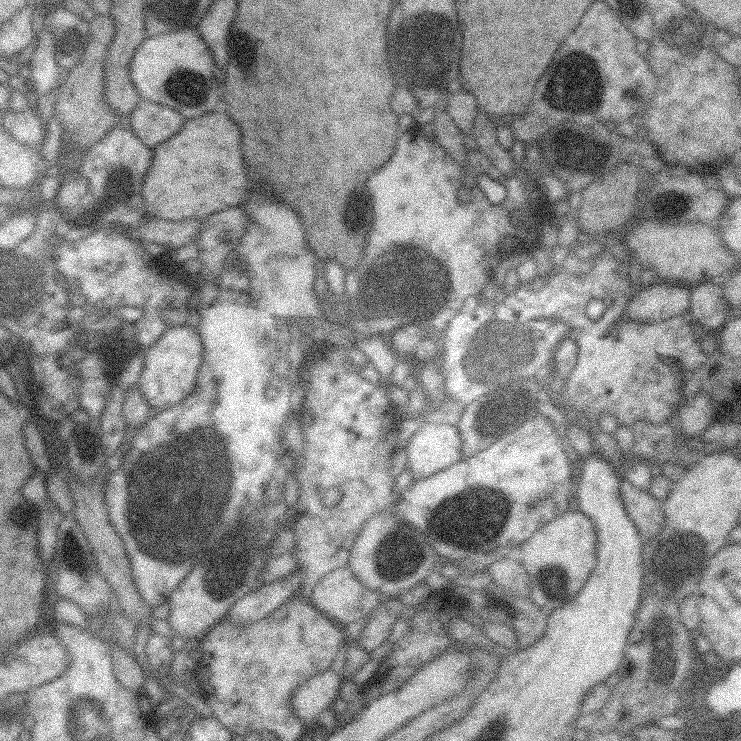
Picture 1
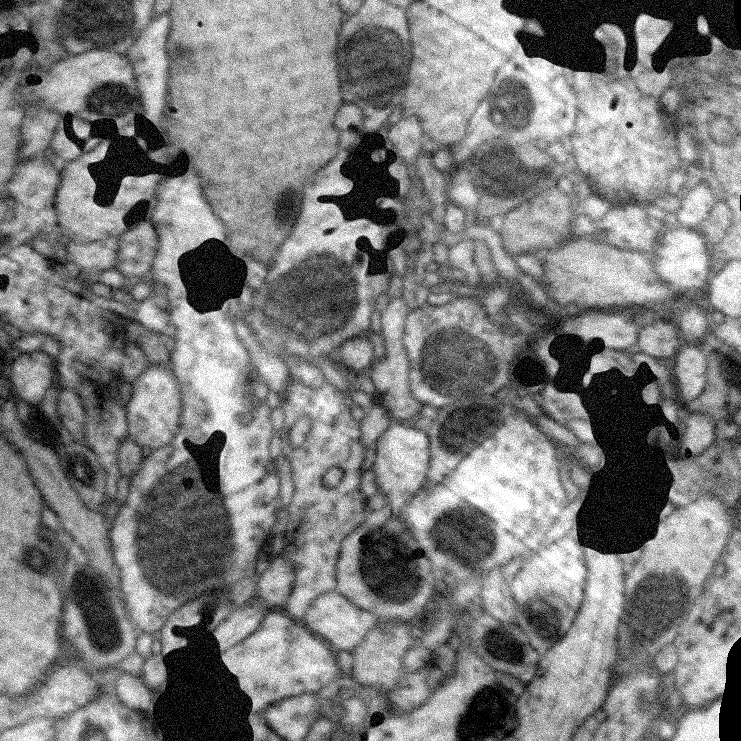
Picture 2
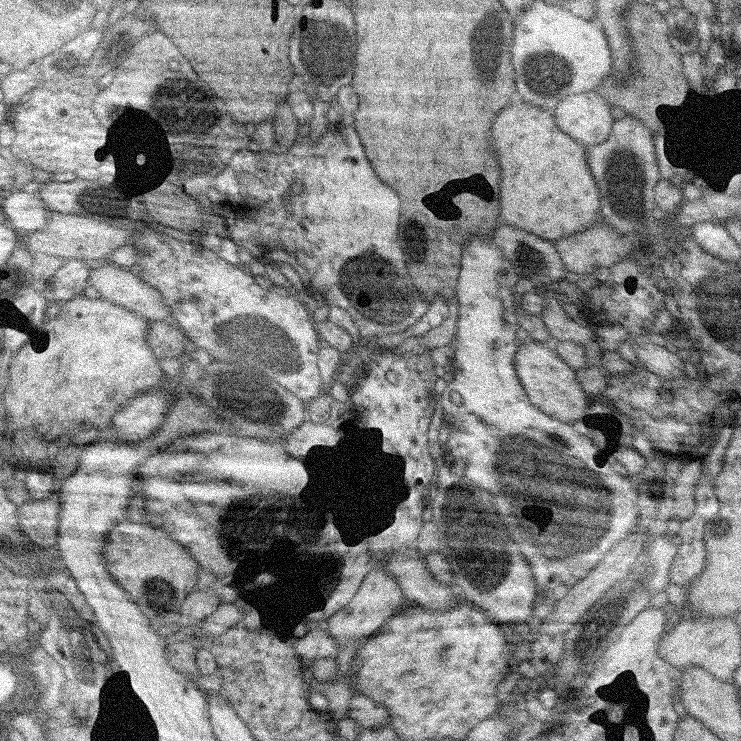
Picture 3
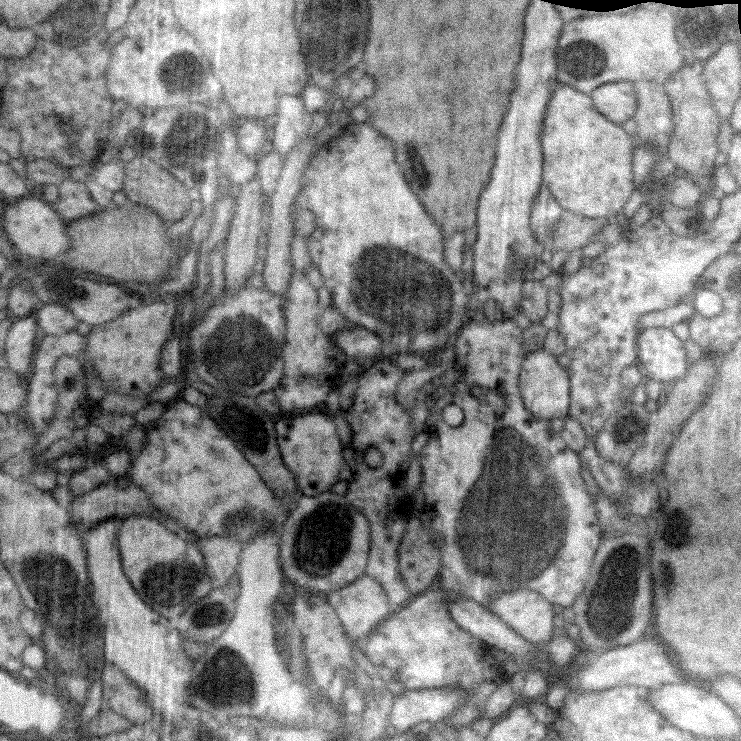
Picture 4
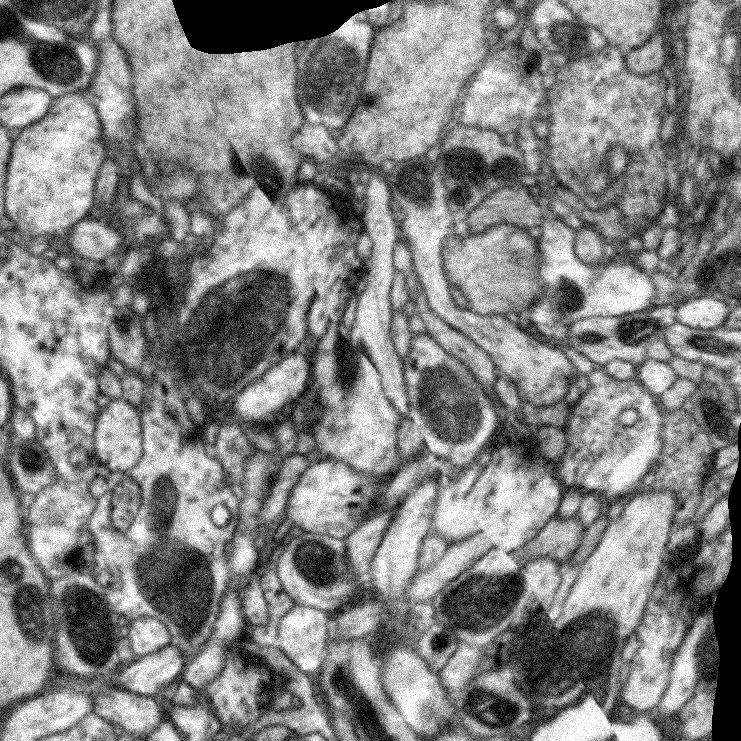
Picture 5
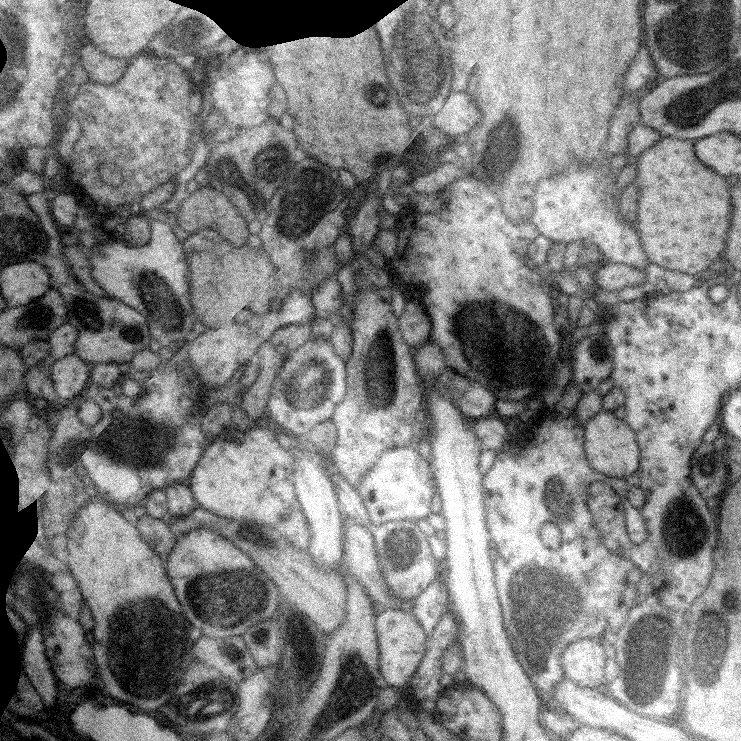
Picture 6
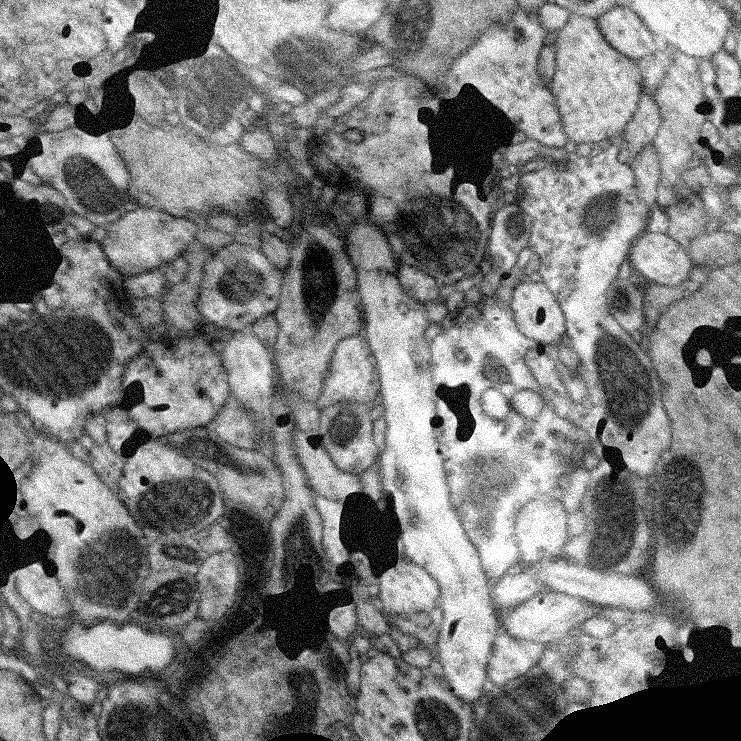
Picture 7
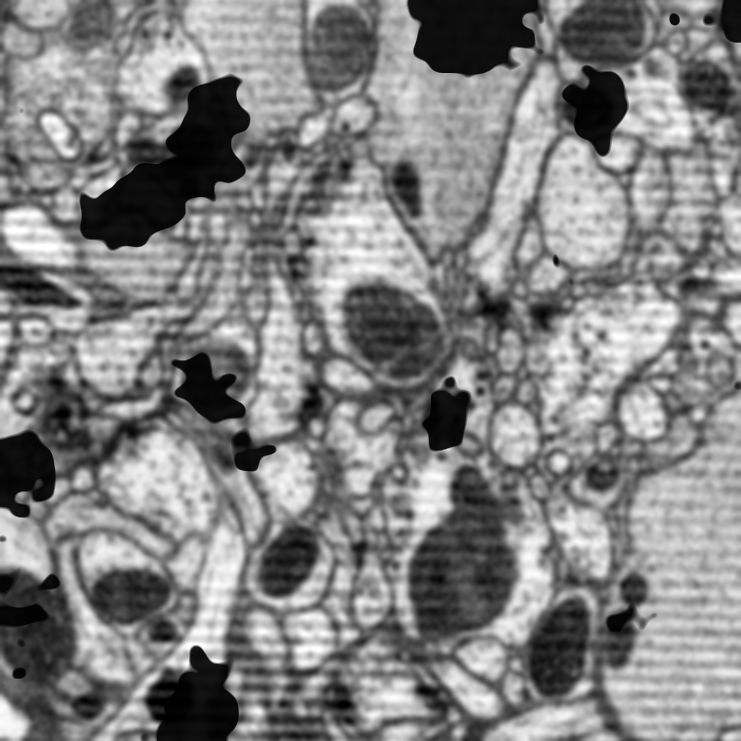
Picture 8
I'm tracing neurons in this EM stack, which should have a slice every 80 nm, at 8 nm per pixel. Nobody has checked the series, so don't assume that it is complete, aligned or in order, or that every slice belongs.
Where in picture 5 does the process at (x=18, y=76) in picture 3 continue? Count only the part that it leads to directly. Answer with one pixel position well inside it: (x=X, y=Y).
(x=652, y=56)

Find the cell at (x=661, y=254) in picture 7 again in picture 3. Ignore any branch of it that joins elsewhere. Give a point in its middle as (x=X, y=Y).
(x=658, y=360)

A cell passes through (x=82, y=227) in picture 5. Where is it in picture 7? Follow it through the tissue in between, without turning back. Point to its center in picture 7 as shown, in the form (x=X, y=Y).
(x=519, y=154)

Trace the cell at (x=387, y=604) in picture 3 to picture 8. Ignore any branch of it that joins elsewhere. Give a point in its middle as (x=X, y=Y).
(x=313, y=636)

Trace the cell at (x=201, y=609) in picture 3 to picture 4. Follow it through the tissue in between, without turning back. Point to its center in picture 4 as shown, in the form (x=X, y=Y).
(x=223, y=556)

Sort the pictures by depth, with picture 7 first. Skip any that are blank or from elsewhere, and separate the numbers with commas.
7, 6, 5, 8, 4, 2, 1, 3

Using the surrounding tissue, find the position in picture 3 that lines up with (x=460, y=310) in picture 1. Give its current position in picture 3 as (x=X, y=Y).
(x=338, y=311)

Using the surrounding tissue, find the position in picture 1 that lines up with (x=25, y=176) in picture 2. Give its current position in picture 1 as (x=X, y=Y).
(x=108, y=157)

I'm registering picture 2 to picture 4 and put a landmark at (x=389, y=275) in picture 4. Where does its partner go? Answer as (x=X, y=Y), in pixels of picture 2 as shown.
(x=320, y=286)

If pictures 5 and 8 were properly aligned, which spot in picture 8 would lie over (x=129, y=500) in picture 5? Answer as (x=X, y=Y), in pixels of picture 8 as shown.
(x=504, y=501)

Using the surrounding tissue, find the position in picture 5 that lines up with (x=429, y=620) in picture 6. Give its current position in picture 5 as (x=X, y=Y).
(x=281, y=612)

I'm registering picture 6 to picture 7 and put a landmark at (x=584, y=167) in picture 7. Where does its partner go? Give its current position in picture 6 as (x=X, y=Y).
(x=675, y=299)

